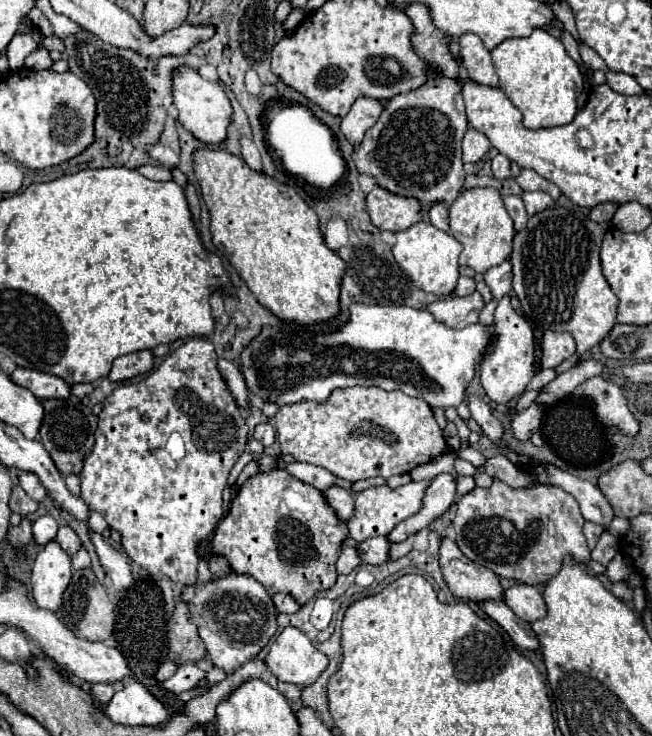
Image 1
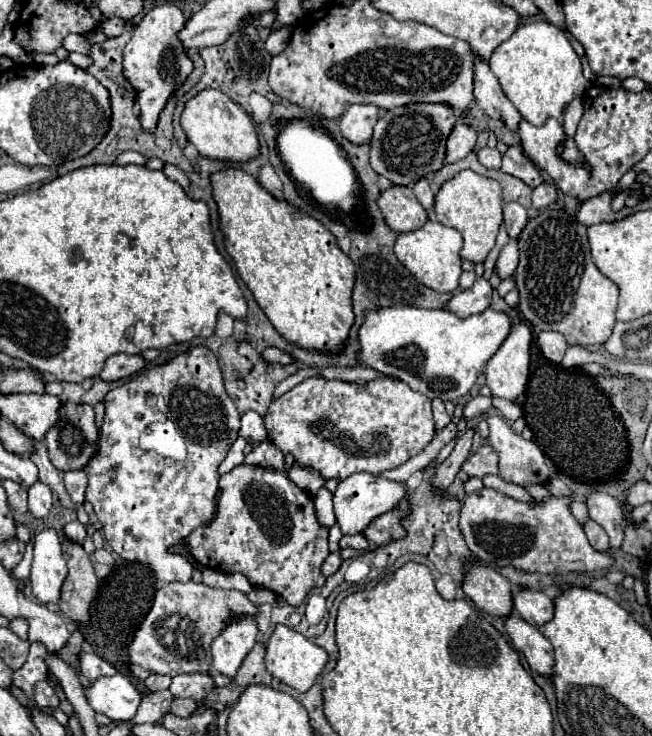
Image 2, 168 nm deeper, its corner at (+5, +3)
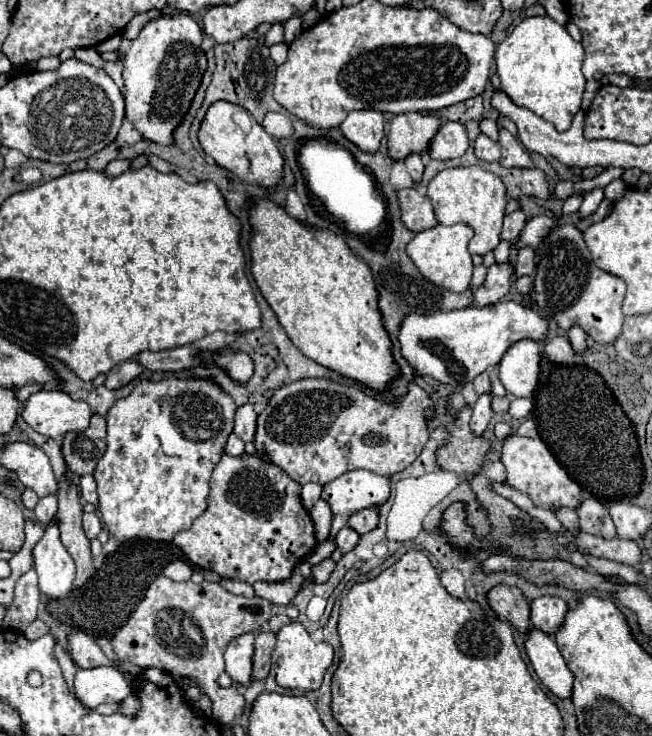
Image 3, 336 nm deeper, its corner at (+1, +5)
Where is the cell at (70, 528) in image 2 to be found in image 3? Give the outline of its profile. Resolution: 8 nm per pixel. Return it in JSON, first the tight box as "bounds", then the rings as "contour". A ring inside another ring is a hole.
{"bounds":[82,513,102,539],"contour":[[[84,513],[82,525],[84,525],[84,533],[86,533],[88,539],[94,539],[100,533],[100,529],[102,529],[102,523],[100,523],[96,513]]]}

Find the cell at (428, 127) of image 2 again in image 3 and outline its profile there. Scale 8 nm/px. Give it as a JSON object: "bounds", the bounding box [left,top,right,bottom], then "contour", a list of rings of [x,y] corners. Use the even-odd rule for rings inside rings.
{"bounds":[388,111,440,161],"contour":[[[432,111],[400,113],[390,121],[388,157],[402,161],[412,153],[426,155],[434,135],[440,129],[440,115]]]}

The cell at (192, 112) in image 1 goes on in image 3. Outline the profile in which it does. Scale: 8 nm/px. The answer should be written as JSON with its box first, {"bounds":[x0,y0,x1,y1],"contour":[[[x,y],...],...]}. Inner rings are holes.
{"bounds":[198,101,282,189],"contour":[[[216,101],[206,111],[200,129],[198,141],[206,155],[210,155],[216,165],[232,171],[242,181],[252,185],[262,185],[274,189],[282,179],[282,155],[274,139],[264,131],[264,127],[242,107],[228,101]]]}

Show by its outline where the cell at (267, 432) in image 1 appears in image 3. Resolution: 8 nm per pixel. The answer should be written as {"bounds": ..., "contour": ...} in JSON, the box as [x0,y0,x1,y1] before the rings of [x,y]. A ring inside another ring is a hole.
{"bounds":[234,403,258,443],"contour":[[[250,403],[238,407],[236,421],[234,421],[234,433],[246,443],[254,441],[254,437],[256,437],[256,419],[258,419],[258,413],[254,411],[254,407]]]}

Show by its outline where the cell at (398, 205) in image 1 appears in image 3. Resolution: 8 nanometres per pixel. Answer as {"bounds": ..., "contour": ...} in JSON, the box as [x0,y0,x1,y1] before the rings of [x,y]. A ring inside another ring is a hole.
{"bounds":[398,189,438,231],"contour":[[[402,189],[398,191],[398,201],[400,201],[400,213],[402,213],[402,223],[414,231],[426,231],[434,227],[438,221],[434,217],[434,209],[430,199],[420,193],[418,189]]]}

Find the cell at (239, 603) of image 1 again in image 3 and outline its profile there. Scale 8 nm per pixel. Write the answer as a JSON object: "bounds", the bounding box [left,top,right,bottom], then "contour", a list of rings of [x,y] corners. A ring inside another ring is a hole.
{"bounds":[224,633,254,685],"contour":[[[244,633],[228,643],[224,651],[224,661],[226,661],[226,673],[232,677],[232,681],[250,685],[252,653],[254,653],[254,633]]]}

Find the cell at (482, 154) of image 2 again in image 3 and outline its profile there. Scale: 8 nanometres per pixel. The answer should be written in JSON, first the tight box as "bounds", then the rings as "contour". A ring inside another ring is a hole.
{"bounds":[474,133,500,161],"contour":[[[480,133],[476,143],[474,143],[474,153],[482,161],[498,161],[500,159],[500,145],[496,141],[492,141],[490,137]]]}

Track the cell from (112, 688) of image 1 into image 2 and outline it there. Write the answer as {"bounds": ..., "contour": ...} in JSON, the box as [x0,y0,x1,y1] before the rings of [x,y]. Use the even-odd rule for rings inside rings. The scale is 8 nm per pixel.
{"bounds":[80,649,116,681],"contour":[[[86,649],[80,651],[80,671],[82,671],[90,681],[92,681],[92,679],[98,679],[98,677],[102,677],[102,675],[114,675],[114,673],[116,673],[116,669],[114,669],[110,663],[106,663],[106,661],[100,659],[96,653],[86,651]]]}

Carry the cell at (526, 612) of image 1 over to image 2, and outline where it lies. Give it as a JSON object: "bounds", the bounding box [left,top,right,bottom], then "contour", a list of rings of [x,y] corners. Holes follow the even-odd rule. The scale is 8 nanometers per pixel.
{"bounds":[514,589,554,625],"contour":[[[524,589],[514,595],[514,611],[530,625],[544,625],[554,617],[554,601],[542,591]]]}

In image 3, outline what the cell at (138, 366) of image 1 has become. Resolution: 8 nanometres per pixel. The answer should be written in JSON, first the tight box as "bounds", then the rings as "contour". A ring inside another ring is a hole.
{"bounds":[106,359,144,389],"contour":[[[128,359],[128,361],[122,361],[118,365],[114,365],[108,373],[106,373],[106,387],[108,389],[118,389],[126,383],[130,383],[134,377],[138,377],[140,373],[144,371],[144,367],[136,361],[136,359]]]}

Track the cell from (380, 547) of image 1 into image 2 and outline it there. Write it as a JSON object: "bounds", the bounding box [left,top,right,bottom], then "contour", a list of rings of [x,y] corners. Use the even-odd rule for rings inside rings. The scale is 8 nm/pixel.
{"bounds":[340,533,368,551],"contour":[[[362,533],[360,535],[344,535],[340,539],[340,549],[344,549],[344,547],[352,547],[356,551],[364,551],[368,547],[368,541],[366,541],[366,537]]]}

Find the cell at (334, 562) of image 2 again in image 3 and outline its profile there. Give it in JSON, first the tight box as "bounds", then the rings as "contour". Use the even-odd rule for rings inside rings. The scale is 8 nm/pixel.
{"bounds":[312,557,336,583],"contour":[[[330,557],[324,559],[322,563],[318,563],[318,565],[312,567],[312,579],[314,579],[316,583],[326,583],[334,567],[336,567],[336,561],[332,561]]]}

